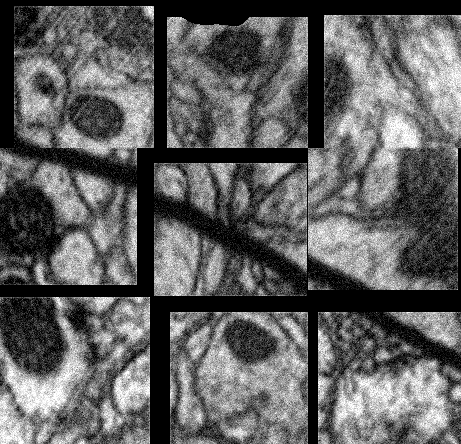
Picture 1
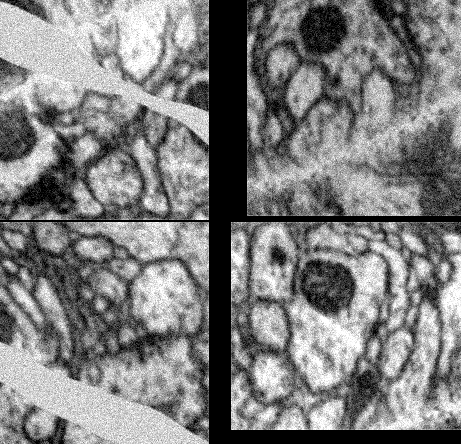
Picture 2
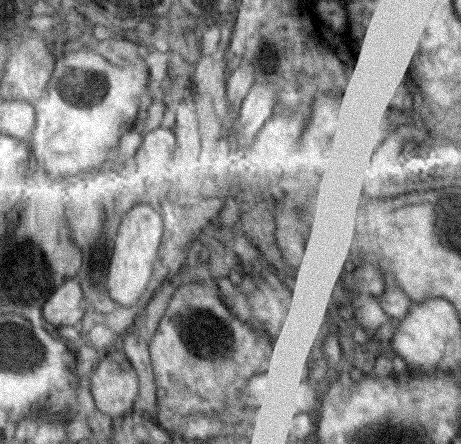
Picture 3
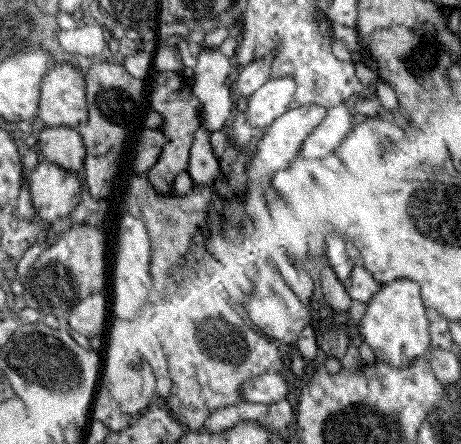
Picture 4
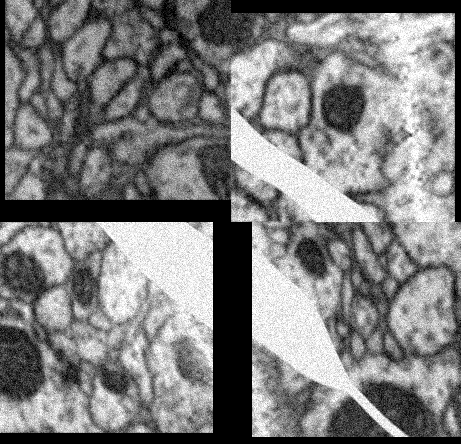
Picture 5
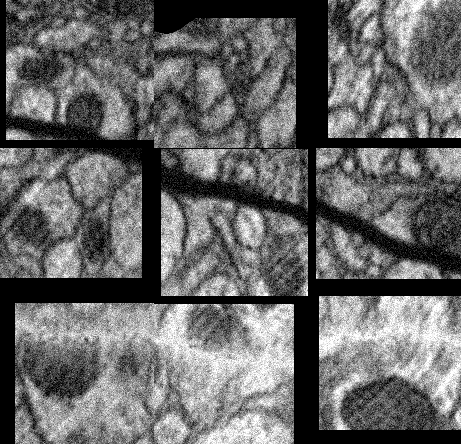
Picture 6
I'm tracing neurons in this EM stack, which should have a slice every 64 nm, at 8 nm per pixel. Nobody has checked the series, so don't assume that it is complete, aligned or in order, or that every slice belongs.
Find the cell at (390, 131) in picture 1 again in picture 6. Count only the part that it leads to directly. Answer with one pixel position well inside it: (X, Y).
(329, 153)

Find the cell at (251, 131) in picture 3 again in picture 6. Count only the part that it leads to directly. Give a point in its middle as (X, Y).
(278, 126)

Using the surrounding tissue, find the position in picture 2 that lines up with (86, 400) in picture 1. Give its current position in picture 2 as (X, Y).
(55, 180)

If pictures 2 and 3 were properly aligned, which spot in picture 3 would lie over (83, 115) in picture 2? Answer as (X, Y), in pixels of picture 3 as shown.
(85, 328)

